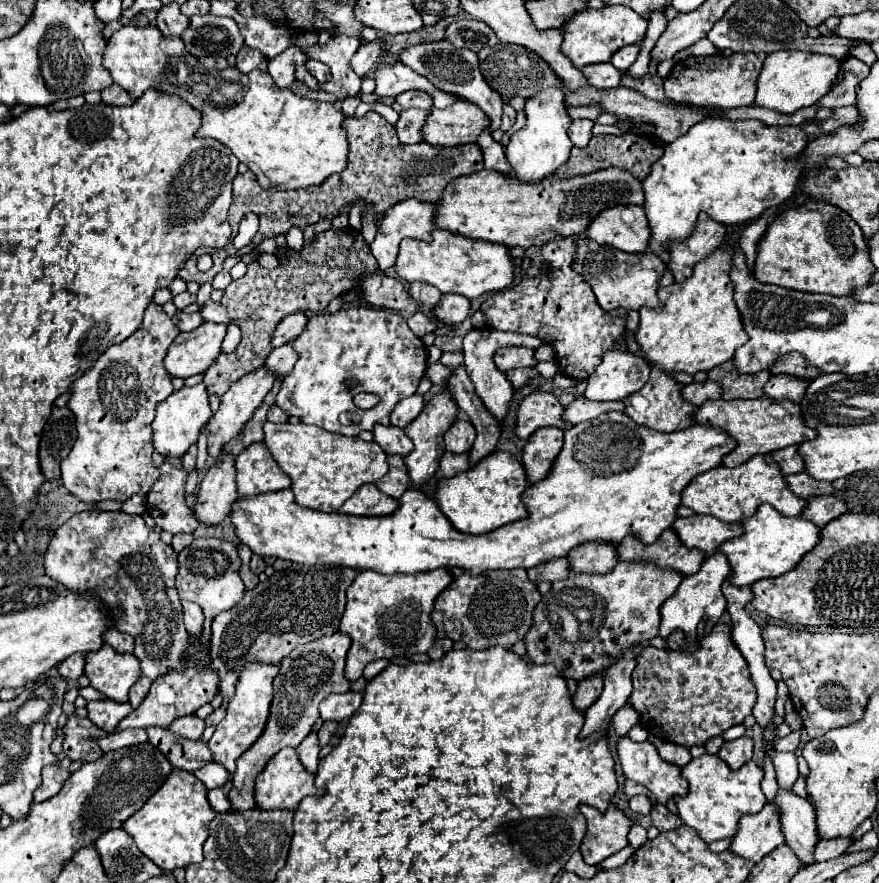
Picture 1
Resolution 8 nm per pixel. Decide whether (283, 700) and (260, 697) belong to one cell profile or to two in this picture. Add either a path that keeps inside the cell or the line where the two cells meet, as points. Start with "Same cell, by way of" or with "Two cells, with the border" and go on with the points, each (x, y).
Two cells, with the border (235, 773), (237, 760), (256, 743), (264, 732), (273, 701), (273, 680), (279, 673), (280, 664)

